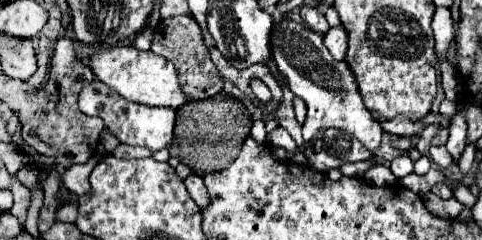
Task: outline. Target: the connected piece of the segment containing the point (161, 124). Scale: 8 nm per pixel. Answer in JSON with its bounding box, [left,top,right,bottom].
[78,78,176,150]

